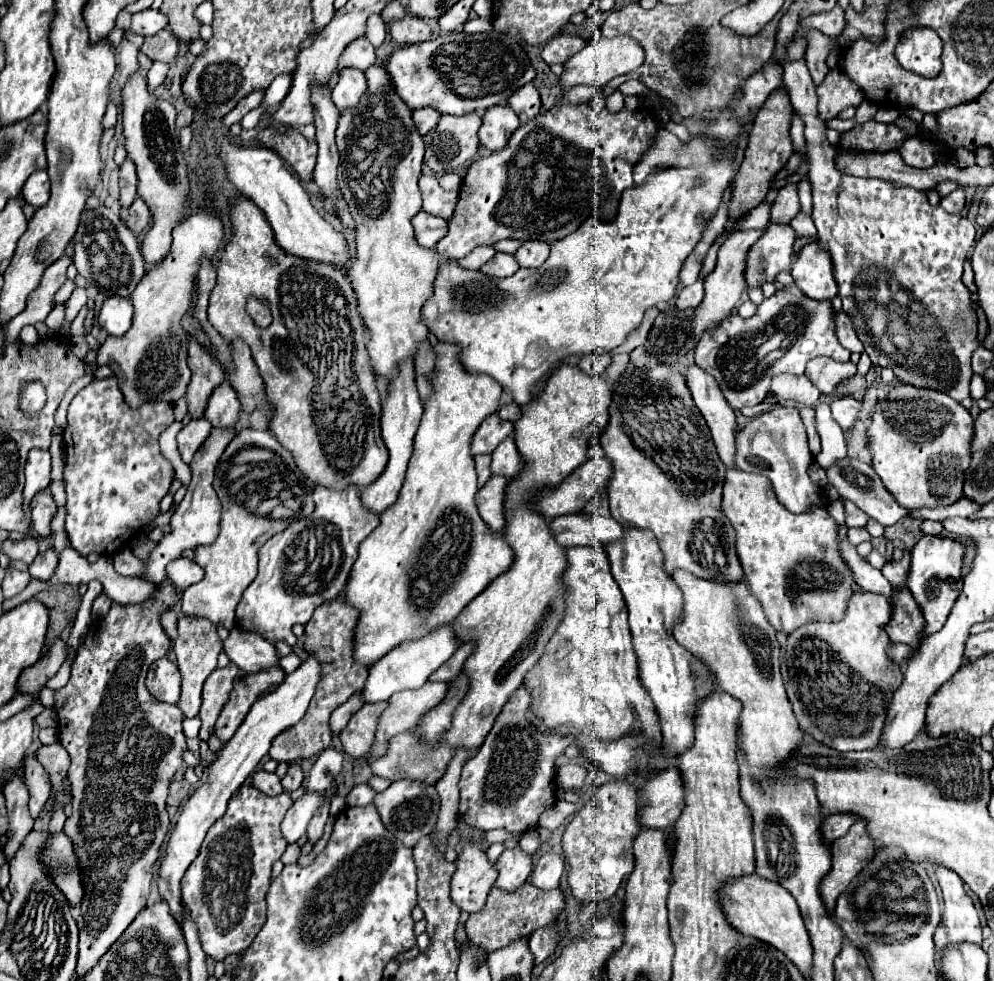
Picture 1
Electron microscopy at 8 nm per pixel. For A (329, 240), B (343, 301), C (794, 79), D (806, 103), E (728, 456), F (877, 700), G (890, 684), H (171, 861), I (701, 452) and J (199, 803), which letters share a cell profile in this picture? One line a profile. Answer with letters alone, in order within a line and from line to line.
A
B
C D
E
F G
H J
I

